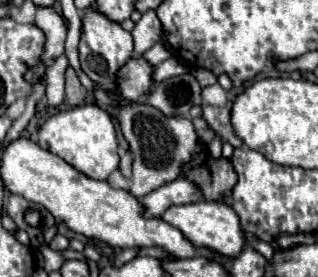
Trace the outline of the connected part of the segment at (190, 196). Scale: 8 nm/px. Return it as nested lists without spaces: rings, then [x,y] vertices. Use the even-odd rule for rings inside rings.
[[[180,176],[174,182],[164,184],[142,198],[142,204],[146,208],[144,216],[158,218],[172,204],[190,204],[190,202],[196,202],[200,198],[204,198],[200,192],[200,186],[192,180],[188,180],[186,176]]]

